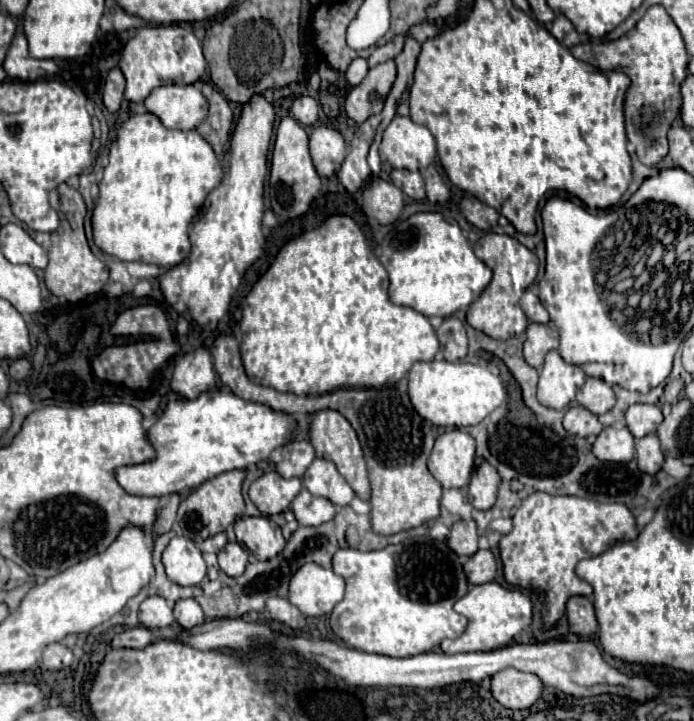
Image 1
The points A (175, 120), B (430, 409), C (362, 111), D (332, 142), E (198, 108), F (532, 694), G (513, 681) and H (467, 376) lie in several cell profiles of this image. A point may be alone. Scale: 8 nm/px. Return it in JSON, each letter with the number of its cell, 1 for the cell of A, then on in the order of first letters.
{"A":1,"B":2,"C":3,"D":4,"E":1,"F":5,"G":5,"H":2}

